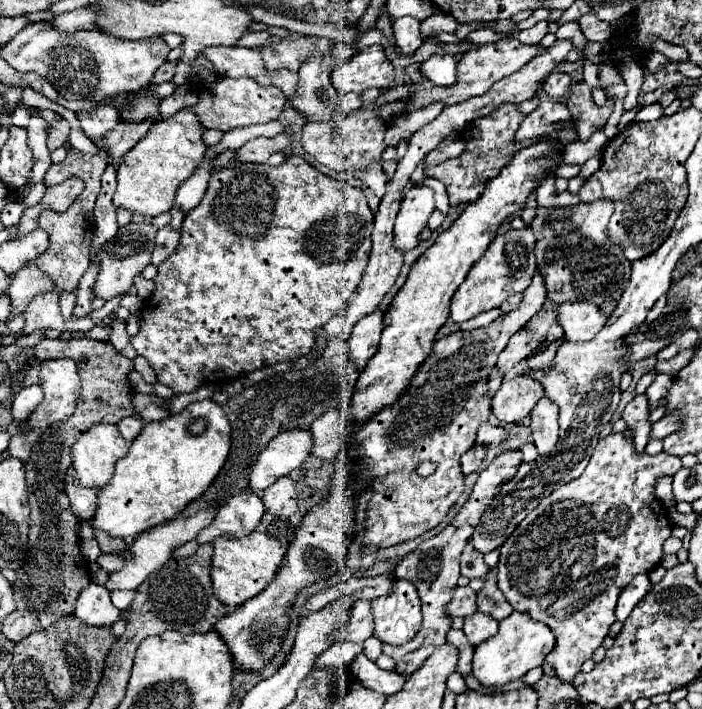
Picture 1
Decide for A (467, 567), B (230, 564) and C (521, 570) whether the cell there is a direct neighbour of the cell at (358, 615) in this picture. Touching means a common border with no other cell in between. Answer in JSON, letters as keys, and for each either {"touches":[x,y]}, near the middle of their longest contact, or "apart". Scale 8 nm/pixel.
{"A":"apart","B":"apart","C":"apart"}

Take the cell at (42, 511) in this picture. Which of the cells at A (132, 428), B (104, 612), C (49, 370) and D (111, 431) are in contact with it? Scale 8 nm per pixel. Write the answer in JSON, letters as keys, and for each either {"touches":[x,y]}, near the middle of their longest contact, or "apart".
{"A":{"touches":[124,418]},"B":{"touches":[77,597]},"C":{"touches":[73,409]},"D":{"touches":[83,433]}}

